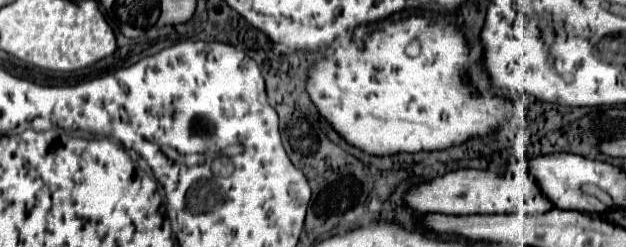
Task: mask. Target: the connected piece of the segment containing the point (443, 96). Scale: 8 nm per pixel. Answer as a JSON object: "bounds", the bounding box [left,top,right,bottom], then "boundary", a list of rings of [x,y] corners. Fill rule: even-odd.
{"bounds":[308,17,526,155],"boundary":[[[406,17],[406,19],[400,19],[400,21],[392,23],[390,27],[384,27],[384,29],[380,29],[380,31],[374,31],[364,41],[359,40],[359,38],[354,37],[350,43],[344,41],[344,43],[336,45],[336,47],[334,47],[334,53],[332,53],[326,61],[316,63],[314,73],[312,73],[310,79],[308,79],[308,93],[310,93],[310,99],[314,101],[314,105],[318,107],[318,111],[320,111],[320,113],[330,121],[330,125],[334,127],[334,131],[338,131],[338,133],[340,133],[348,143],[360,147],[362,151],[366,151],[366,153],[370,153],[370,155],[394,155],[394,153],[398,153],[398,151],[416,153],[416,151],[446,149],[446,147],[450,147],[450,145],[464,143],[464,141],[466,141],[468,137],[472,137],[472,135],[484,135],[484,133],[490,133],[492,129],[496,129],[498,125],[504,123],[506,115],[512,115],[512,119],[510,119],[508,125],[510,125],[514,131],[518,131],[520,127],[526,125],[526,119],[524,119],[524,101],[526,101],[526,99],[522,99],[522,103],[516,105],[516,115],[514,115],[514,113],[512,113],[514,107],[512,107],[510,103],[504,103],[504,101],[498,99],[498,97],[480,95],[480,93],[476,93],[470,85],[464,83],[460,67],[464,65],[464,61],[466,61],[466,57],[468,57],[468,43],[466,43],[464,35],[460,35],[454,27],[432,25],[432,23],[426,23],[422,17]],[[414,39],[420,43],[420,53],[418,53],[416,57],[410,57],[410,55],[406,55],[406,47],[408,47]]]}

